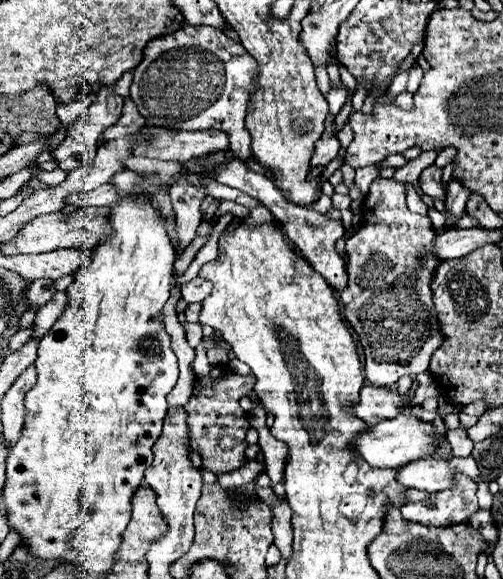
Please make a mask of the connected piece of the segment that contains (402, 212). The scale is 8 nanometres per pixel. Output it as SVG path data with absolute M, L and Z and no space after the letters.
M378 177L376 181L372 181L370 185L370 191L368 195L364 197L362 201L362 223L358 227L360 233L360 241L346 241L346 247L348 247L348 287L342 291L340 295L340 305L342 305L342 315L344 319L352 325L352 329L356 331L358 335L358 341L364 349L364 373L366 373L366 379L376 385L376 387L390 387L394 385L400 377L404 375L418 375L418 373L426 373L428 371L428 363L430 363L430 357L432 353L442 345L442 333L438 329L438 323L436 323L436 313L434 313L434 303L432 303L432 291L430 291L430 281L432 281L432 273L434 269L438 267L438 259L432 255L432 245L434 245L434 237L436 233L430 231L430 219L424 217L424 215L414 215L408 211L406 207L406 185L400 183L400 181L394 181L394 179L382 179Z

